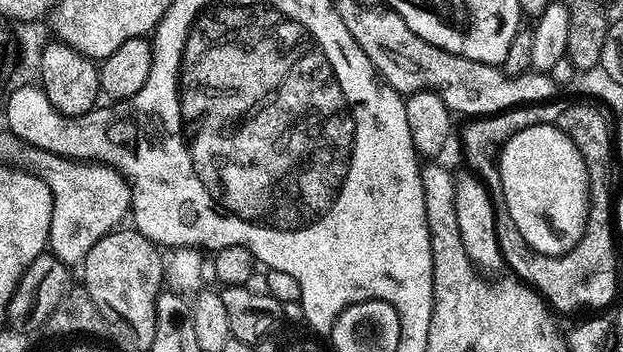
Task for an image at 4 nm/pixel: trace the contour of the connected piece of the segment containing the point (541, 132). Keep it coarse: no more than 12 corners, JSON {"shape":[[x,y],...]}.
{"shape":[[542,123],[499,153],[509,217],[534,251],[581,241],[589,177]]}

